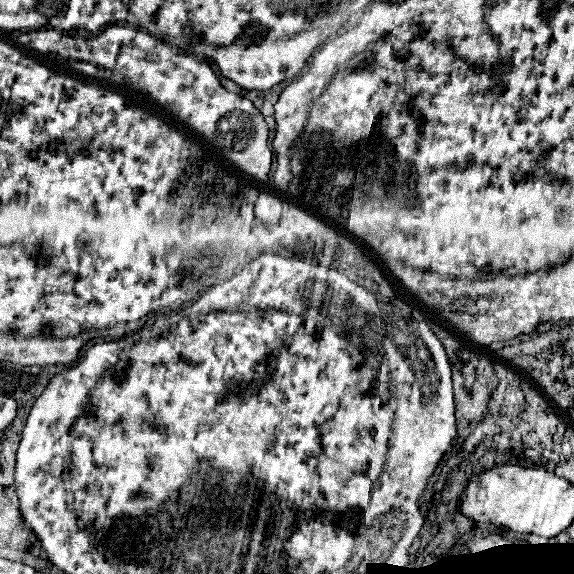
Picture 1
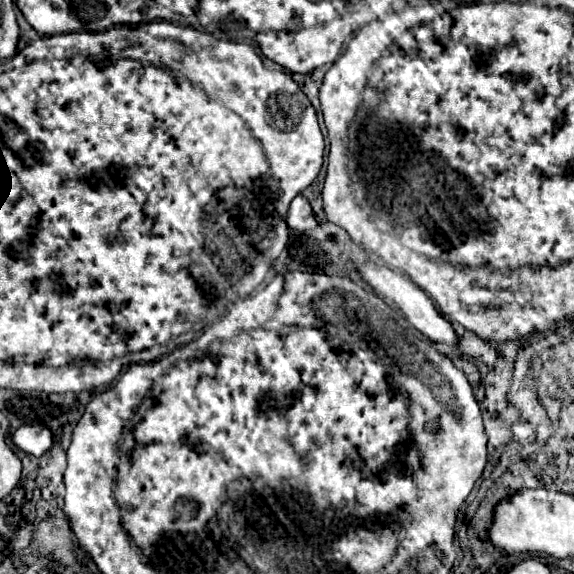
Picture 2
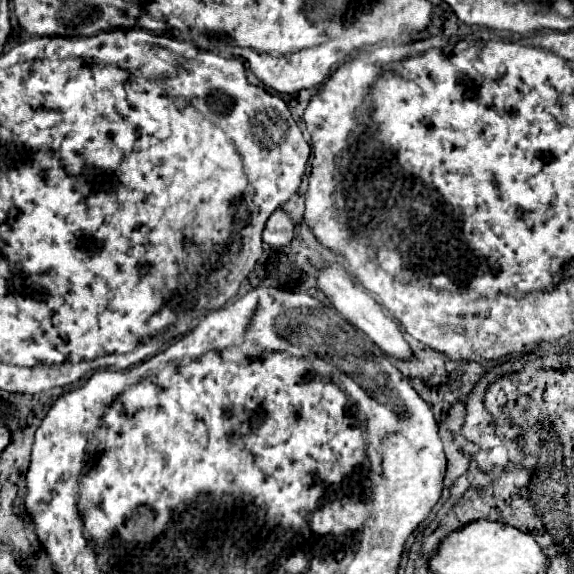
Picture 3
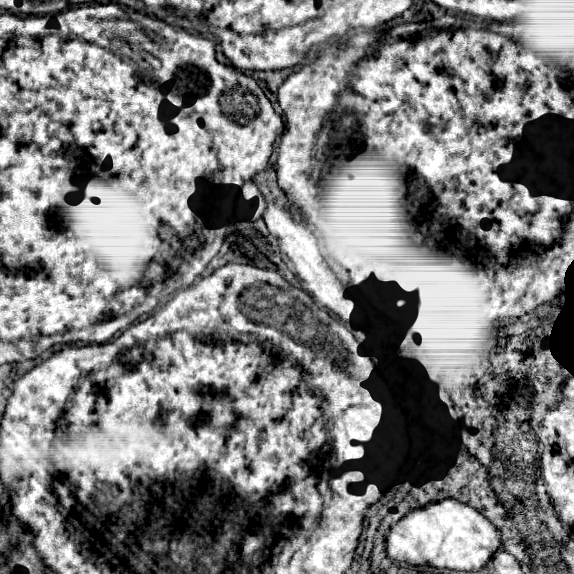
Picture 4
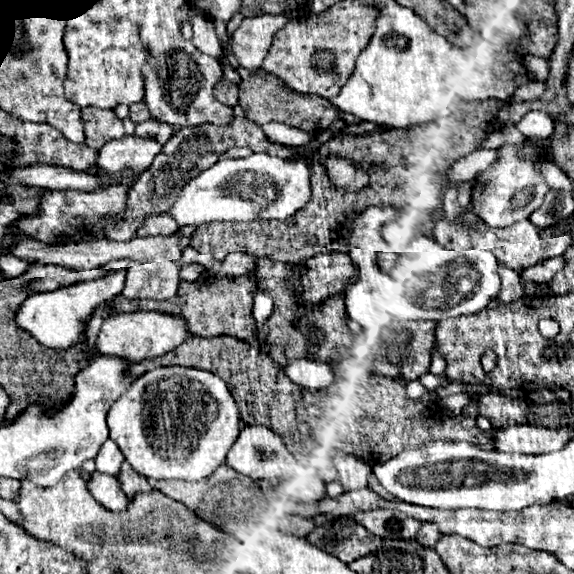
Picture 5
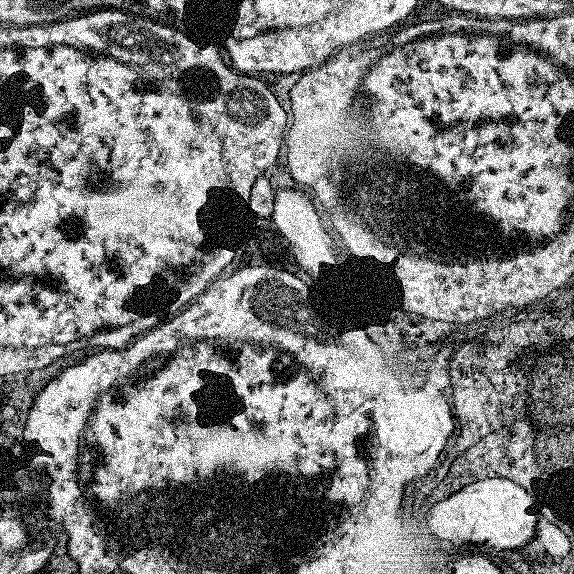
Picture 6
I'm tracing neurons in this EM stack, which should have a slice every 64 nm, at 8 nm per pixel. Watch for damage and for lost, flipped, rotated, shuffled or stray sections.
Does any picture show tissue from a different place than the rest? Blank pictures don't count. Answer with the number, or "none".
5

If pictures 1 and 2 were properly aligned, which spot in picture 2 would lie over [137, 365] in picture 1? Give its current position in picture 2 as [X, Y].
[170, 387]

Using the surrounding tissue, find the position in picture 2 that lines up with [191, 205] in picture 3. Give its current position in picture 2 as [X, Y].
[211, 193]

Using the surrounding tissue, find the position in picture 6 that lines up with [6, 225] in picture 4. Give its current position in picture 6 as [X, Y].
[19, 234]

